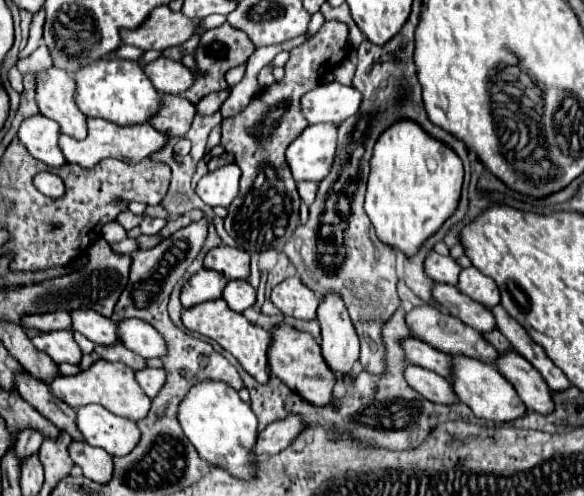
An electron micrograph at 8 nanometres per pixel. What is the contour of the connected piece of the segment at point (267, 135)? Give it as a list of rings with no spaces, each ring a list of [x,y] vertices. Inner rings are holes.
[[[326,21],[322,29],[304,41],[302,45],[290,51],[290,59],[284,65],[286,75],[282,81],[266,87],[252,103],[236,117],[222,121],[222,141],[226,153],[234,155],[236,165],[242,169],[240,193],[228,207],[228,215],[224,219],[224,227],[228,235],[248,251],[250,255],[260,253],[264,249],[276,249],[284,245],[288,237],[292,237],[294,229],[300,223],[298,207],[300,195],[296,191],[296,183],[286,165],[284,151],[286,147],[308,127],[308,121],[300,113],[300,97],[320,85],[322,75],[330,73],[338,63],[346,57],[348,43],[348,27],[342,21]],[[282,105],[282,115],[272,123],[272,127],[264,127],[264,119],[270,115],[274,107]]]

